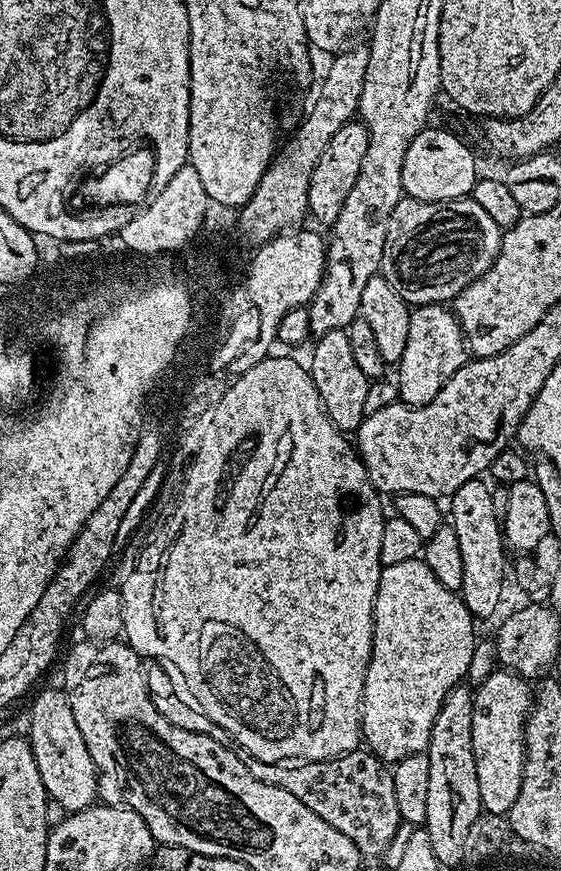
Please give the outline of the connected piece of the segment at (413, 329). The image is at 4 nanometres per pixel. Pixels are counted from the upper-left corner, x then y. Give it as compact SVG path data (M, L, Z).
M418 304L410 311L410 330L406 333L406 350L398 365L400 373L394 376L396 389L400 391L399 403L417 408L429 404L438 390L470 359L464 331L456 321L451 307L439 304Z

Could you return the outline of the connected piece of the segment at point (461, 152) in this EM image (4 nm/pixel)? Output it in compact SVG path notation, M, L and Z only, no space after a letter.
M429 126L419 132L410 142L402 162L404 196L410 200L462 200L471 197L477 179L475 154L454 133L444 128Z

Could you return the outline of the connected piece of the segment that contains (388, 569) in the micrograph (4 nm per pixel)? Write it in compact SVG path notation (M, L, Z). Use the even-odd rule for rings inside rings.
M423 558L381 567L378 594L374 598L372 653L360 703L360 726L367 751L373 752L385 764L395 766L402 758L428 751L434 718L438 718L446 694L465 679L470 658L474 658L478 633L472 624L475 624L474 617L463 598L446 590L446 586L430 574L430 566L426 566Z

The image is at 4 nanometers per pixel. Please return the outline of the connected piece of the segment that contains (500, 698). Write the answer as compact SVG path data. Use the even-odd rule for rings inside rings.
M507 670L494 671L474 692L474 766L478 770L478 794L480 807L484 812L493 812L499 816L508 813L514 806L514 798L522 788L522 770L524 769L524 721L530 707L530 684L523 676Z

